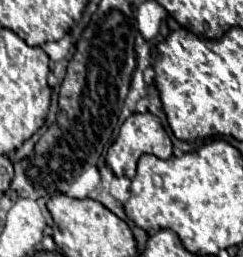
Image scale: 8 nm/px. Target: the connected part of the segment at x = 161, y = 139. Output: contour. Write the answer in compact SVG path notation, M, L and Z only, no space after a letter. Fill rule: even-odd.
M136 112L124 120L118 138L106 152L106 162L116 176L132 179L136 174L136 162L142 154L154 154L162 160L172 156L168 134L160 120L150 112Z

